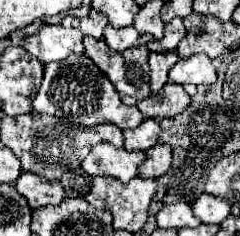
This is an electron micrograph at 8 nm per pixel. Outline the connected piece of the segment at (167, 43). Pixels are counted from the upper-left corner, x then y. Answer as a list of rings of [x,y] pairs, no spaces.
[[[174,18],[170,24],[164,26],[164,36],[162,36],[162,40],[152,40],[152,42],[148,42],[146,46],[148,46],[150,52],[170,52],[170,50],[176,50],[178,42],[182,40],[184,34],[186,34],[186,32],[184,32],[182,20]]]

